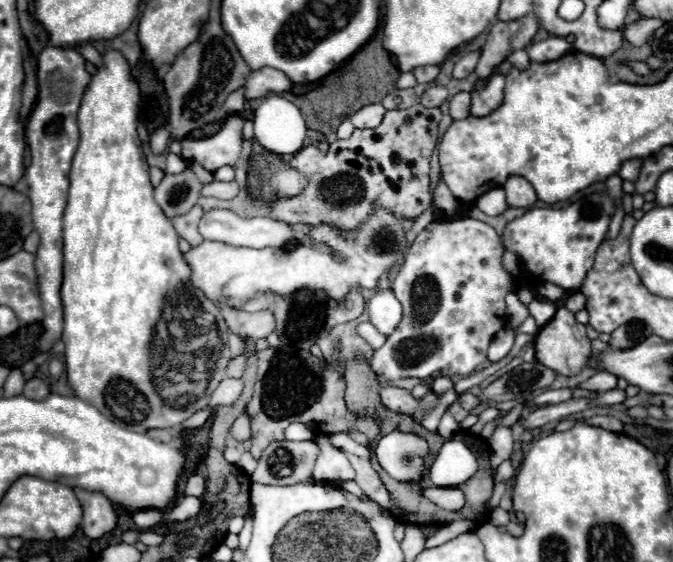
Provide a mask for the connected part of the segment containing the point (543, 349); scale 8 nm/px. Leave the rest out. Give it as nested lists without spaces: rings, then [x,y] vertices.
[[[560,305],[554,317],[538,331],[534,345],[536,345],[536,359],[560,375],[576,375],[578,371],[582,371],[588,365],[592,357],[590,339],[586,337],[586,327],[580,325],[574,313],[568,311],[564,305]]]

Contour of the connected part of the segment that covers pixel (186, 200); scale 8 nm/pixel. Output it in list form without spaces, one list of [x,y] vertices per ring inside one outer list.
[[[186,169],[178,175],[164,175],[162,183],[156,187],[156,203],[162,207],[168,219],[176,215],[188,213],[198,197],[200,197],[202,183],[196,179],[196,175]]]

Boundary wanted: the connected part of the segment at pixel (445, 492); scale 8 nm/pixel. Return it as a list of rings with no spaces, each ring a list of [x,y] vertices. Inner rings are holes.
[[[434,487],[432,491],[424,491],[424,495],[446,511],[460,511],[466,503],[464,493],[458,487]]]

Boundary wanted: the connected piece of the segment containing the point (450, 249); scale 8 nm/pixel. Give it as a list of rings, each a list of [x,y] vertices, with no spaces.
[[[454,217],[454,219],[446,219],[446,221],[432,221],[430,225],[426,225],[424,231],[418,233],[418,237],[414,239],[414,243],[408,247],[408,253],[394,277],[394,283],[392,283],[392,291],[394,295],[398,295],[398,301],[402,303],[404,307],[404,315],[402,315],[402,321],[398,323],[396,331],[392,335],[388,335],[386,343],[374,351],[372,359],[370,359],[370,367],[376,375],[384,377],[386,381],[396,381],[396,379],[402,379],[402,377],[418,377],[418,379],[428,379],[430,375],[434,375],[436,371],[444,371],[446,375],[470,375],[474,373],[474,369],[486,361],[486,349],[492,341],[492,337],[496,335],[496,331],[500,331],[504,325],[506,325],[506,303],[504,303],[504,295],[506,291],[512,289],[512,277],[502,269],[502,253],[504,253],[504,247],[500,243],[500,237],[498,233],[482,223],[482,221],[476,221],[476,219],[470,219],[470,217]]]

